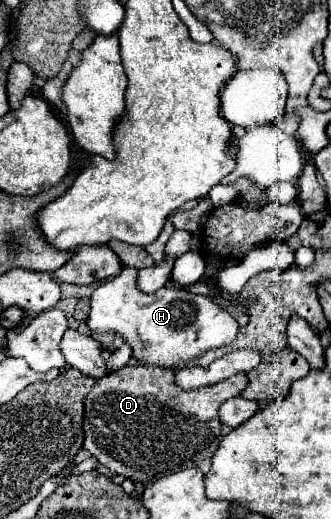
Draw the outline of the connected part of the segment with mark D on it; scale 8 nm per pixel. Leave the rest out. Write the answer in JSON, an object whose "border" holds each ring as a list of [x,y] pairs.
{"border":[[[127,365],[99,379],[87,395],[83,449],[95,455],[109,471],[149,483],[155,475],[177,469],[219,437],[217,409],[223,401],[239,395],[245,385],[247,375],[239,373],[215,385],[183,391],[175,383],[173,369]]]}

